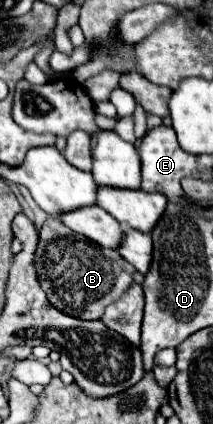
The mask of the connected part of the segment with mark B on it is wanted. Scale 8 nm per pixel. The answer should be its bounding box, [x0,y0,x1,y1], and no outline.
[36,217,134,319]

